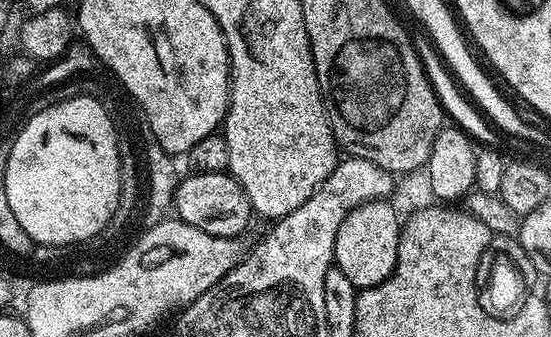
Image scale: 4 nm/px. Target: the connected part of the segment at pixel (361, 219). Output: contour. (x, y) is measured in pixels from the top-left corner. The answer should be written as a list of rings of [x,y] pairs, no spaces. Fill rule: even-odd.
[[[389,200],[369,201],[352,210],[340,223],[334,244],[334,265],[361,291],[382,285],[392,275],[398,254],[400,217]]]

